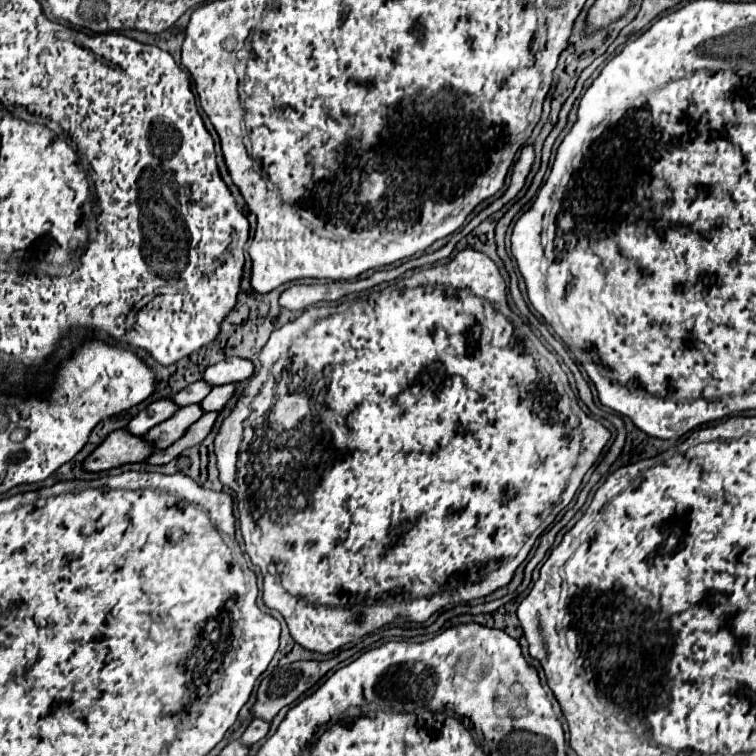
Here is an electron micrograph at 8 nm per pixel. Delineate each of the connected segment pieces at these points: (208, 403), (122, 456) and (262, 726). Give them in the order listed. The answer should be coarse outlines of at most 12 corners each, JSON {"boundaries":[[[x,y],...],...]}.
{"boundaries":[[[234,384],[212,388],[202,412],[218,412],[234,394]],[[114,430],[82,462],[86,472],[144,462],[142,438]],[[254,718],[242,742],[252,746],[268,734],[270,722]]]}

